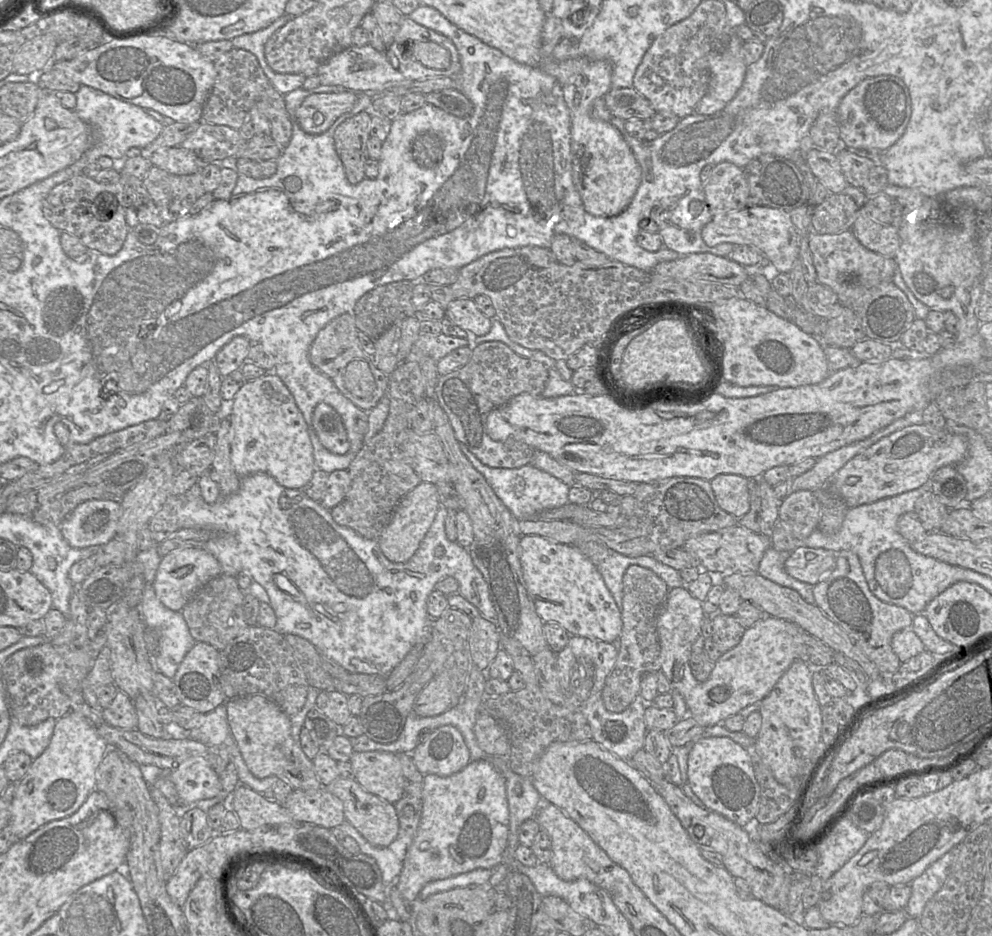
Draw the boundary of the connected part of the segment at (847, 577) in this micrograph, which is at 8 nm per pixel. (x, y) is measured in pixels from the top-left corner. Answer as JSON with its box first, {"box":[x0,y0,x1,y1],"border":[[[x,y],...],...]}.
{"box":[813,550,913,675],"border":[[[841,550],[836,554],[835,569],[813,587],[815,604],[846,632],[862,652],[876,664],[882,675],[893,675],[901,662],[892,649],[892,637],[898,631],[911,628],[913,614],[901,606],[881,601],[870,591],[857,554],[850,550]]]}

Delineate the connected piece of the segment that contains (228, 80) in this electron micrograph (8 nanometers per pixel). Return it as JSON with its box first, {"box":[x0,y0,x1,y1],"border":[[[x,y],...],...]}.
{"box":[202,47,292,149],"border":[[[233,47],[213,63],[216,79],[203,106],[202,121],[239,130],[251,108],[256,107],[270,123],[270,136],[282,149],[285,148],[292,136],[291,117],[286,109],[284,95],[273,87],[257,57],[247,50]]]}

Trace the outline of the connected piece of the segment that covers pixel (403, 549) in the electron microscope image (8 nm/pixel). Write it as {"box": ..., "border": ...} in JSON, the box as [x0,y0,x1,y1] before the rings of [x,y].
{"box":[377,481,440,563],"border":[[[422,481],[409,491],[400,500],[391,521],[377,539],[384,556],[394,563],[405,563],[410,560],[430,529],[439,508],[440,502],[436,485]]]}

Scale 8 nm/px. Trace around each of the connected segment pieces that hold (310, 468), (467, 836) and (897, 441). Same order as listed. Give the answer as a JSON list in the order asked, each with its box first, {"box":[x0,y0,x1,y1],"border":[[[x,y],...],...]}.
[{"box":[229,374,317,490],"border":[[[268,374],[245,381],[229,403],[229,417],[234,430],[231,462],[239,477],[266,473],[288,488],[305,490],[317,470],[310,429],[295,399],[283,381]]]},{"box":[394,758,509,902],"border":[[[488,758],[481,760],[471,761],[461,771],[450,776],[438,776],[435,774],[426,774],[423,779],[423,792],[422,792],[422,813],[420,824],[415,835],[415,838],[407,852],[403,869],[399,877],[394,882],[394,887],[397,888],[402,896],[409,902],[416,902],[423,887],[435,880],[445,879],[458,874],[469,872],[478,868],[494,869],[503,862],[503,853],[507,846],[509,834],[509,808],[506,795],[506,780],[502,774],[494,768]]]},{"box":[824,423,968,508],"border":[[[924,423],[911,425],[881,438],[857,454],[829,479],[824,488],[840,496],[848,508],[873,503],[925,485],[937,469],[958,464],[967,451],[968,440],[962,435]]]}]

